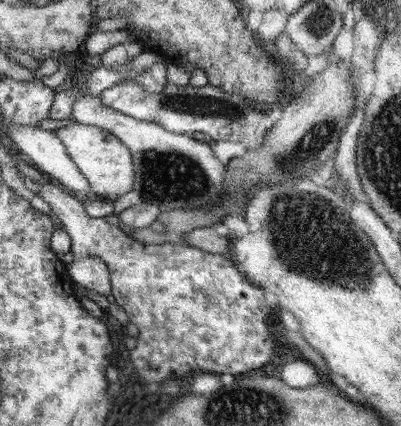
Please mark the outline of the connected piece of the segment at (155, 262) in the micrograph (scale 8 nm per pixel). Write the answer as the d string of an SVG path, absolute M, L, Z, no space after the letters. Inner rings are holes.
M20 172L20 176L26 183L29 189L32 189L39 197L42 197L51 207L52 214L59 219L59 223L63 225L63 230L67 232L67 235L71 238L70 251L75 256L74 259L85 259L86 257L98 257L102 259L109 268L111 291L115 303L120 305L127 313L131 323L134 323L139 330L139 336L137 339L137 345L130 351L129 359L133 363L133 367L139 371L139 375L149 383L149 381L155 381L155 383L165 383L169 379L181 379L183 375L187 375L189 371L198 370L202 372L213 372L216 374L247 374L254 370L267 365L271 359L273 359L273 351L275 351L275 337L271 333L271 325L269 325L269 317L273 313L273 309L278 310L277 305L274 307L267 303L265 299L266 291L262 287L257 287L254 283L251 283L250 279L233 263L229 258L217 255L216 253L206 252L195 246L190 246L185 243L165 243L161 245L143 245L139 241L135 241L132 237L129 237L115 224L111 224L106 218L91 218L84 209L83 202L79 201L77 197L68 195L63 191L62 187L57 187L57 184L41 181L41 184L33 182L31 178L25 176Z

